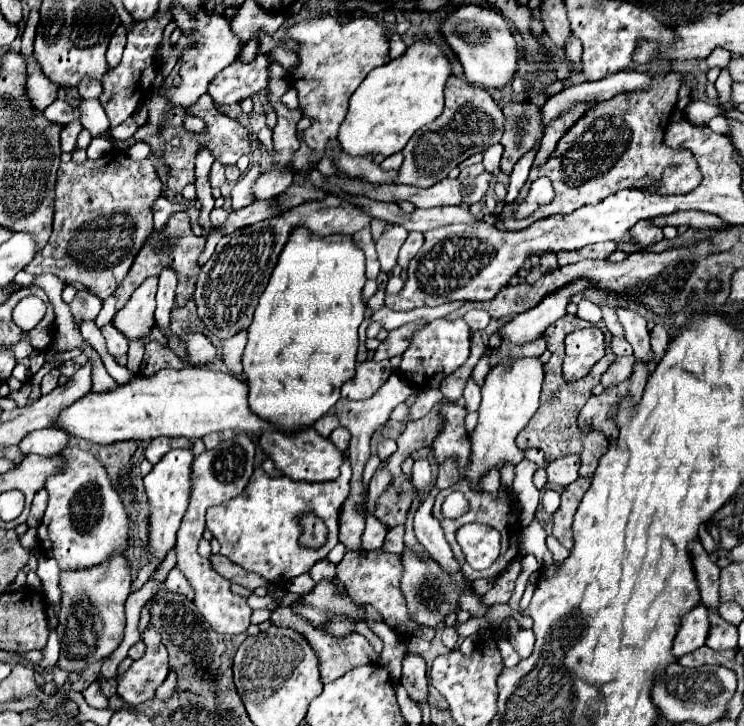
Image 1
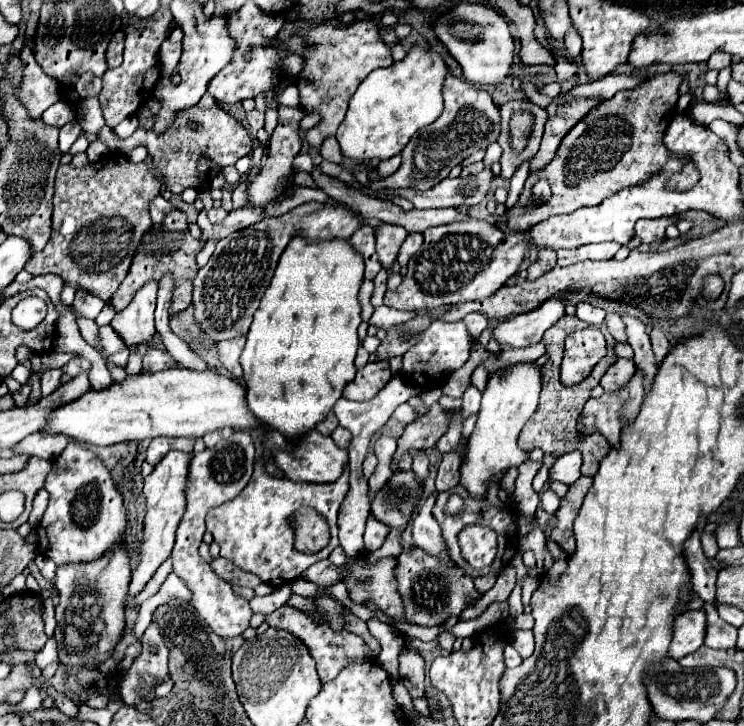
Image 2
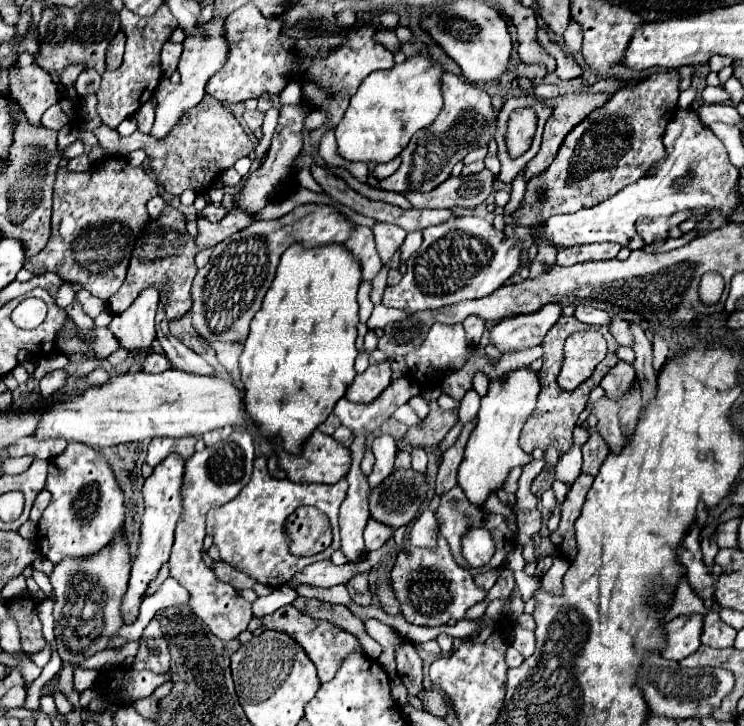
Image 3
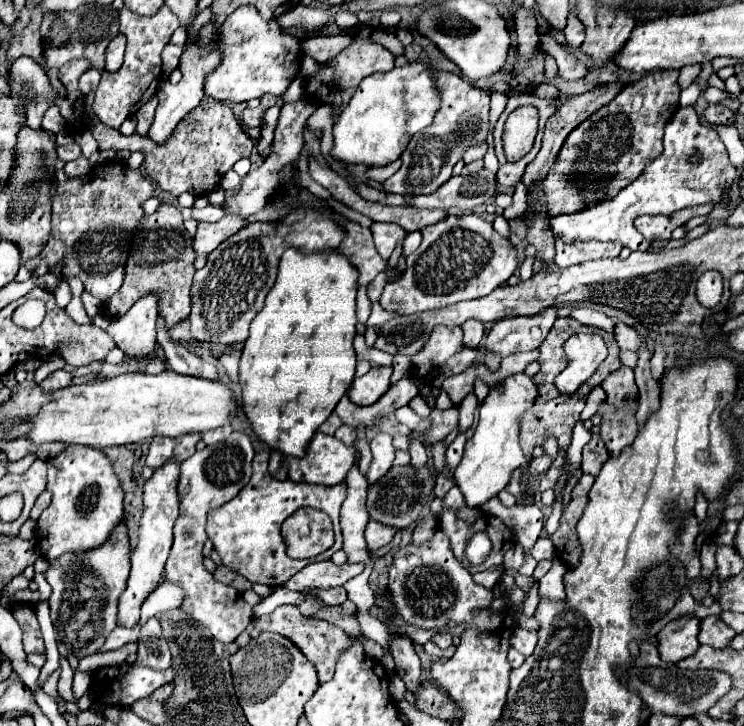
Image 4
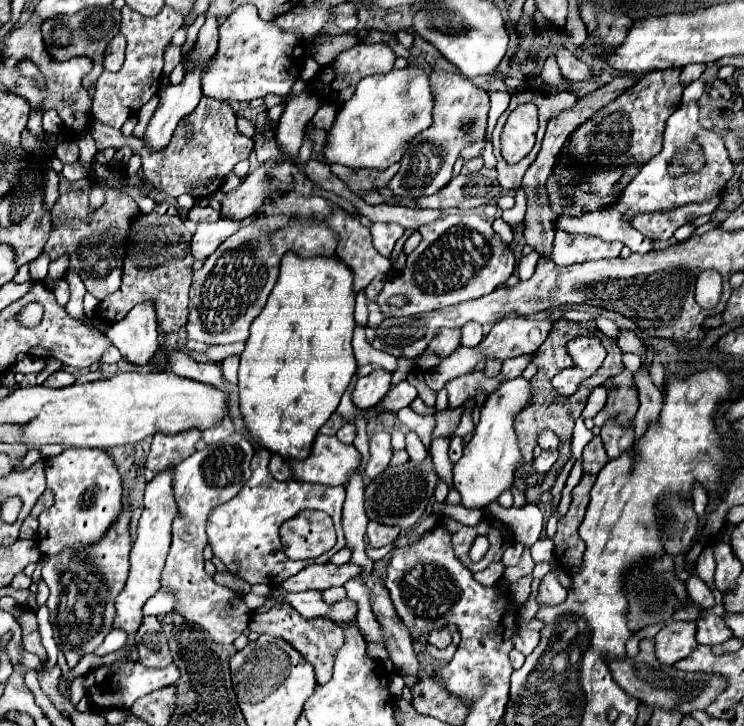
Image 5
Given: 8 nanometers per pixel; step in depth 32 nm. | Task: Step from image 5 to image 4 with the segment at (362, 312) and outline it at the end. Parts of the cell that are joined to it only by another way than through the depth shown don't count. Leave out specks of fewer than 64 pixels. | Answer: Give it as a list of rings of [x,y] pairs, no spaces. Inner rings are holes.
[[[360,286],[358,288],[356,304],[356,315],[358,318],[358,322],[365,325],[371,312],[371,301],[369,300],[367,295],[367,286]]]

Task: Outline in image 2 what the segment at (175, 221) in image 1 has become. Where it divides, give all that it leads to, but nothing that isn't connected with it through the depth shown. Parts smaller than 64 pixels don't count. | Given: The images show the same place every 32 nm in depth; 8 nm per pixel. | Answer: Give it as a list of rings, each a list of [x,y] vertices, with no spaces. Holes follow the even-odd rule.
[[[182,210],[170,212],[170,214],[166,216],[162,228],[156,230],[156,226],[152,226],[152,230],[144,236],[142,244],[138,246],[128,276],[124,278],[124,282],[120,284],[120,288],[118,288],[118,290],[114,292],[114,296],[112,296],[114,308],[116,308],[116,310],[124,310],[124,308],[128,306],[128,302],[132,300],[134,292],[136,292],[144,282],[148,282],[148,280],[160,280],[160,276],[162,276],[164,272],[172,272],[174,278],[176,278],[176,288],[174,288],[174,298],[172,298],[170,314],[176,314],[176,312],[188,308],[188,304],[192,302],[192,282],[194,282],[194,276],[196,276],[196,272],[198,272],[196,256],[198,256],[198,252],[200,252],[202,248],[204,248],[202,240],[190,238],[190,232],[188,232],[188,216],[186,216]]]

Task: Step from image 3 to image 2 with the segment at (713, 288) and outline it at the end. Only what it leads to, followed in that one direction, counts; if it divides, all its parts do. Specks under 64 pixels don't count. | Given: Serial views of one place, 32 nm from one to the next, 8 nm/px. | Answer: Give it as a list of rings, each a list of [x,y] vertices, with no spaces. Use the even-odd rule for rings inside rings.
[[[708,276],[708,278],[704,280],[704,296],[708,296],[708,298],[720,296],[722,288],[724,288],[724,282],[722,282],[720,276]]]

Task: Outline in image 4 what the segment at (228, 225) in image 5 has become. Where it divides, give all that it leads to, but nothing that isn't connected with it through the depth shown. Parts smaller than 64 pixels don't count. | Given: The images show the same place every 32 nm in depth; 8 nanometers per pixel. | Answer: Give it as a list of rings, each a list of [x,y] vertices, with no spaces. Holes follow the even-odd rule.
[[[226,214],[220,222],[198,222],[198,232],[194,236],[194,248],[196,254],[206,254],[216,248],[216,244],[224,242],[232,234],[236,234],[246,220],[240,220],[240,216]]]

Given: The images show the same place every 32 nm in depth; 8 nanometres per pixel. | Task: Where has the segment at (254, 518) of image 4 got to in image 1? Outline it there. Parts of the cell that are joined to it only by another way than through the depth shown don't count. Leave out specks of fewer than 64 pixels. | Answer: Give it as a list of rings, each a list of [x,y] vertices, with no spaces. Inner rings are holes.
[[[344,452],[340,476],[330,482],[296,482],[288,476],[270,478],[258,466],[254,468],[252,480],[240,496],[220,506],[212,506],[206,512],[206,528],[222,544],[220,554],[242,566],[246,572],[256,572],[272,584],[286,584],[290,578],[308,572],[318,560],[326,558],[328,552],[339,543],[338,519],[342,500],[350,492],[350,460]],[[312,512],[328,526],[328,540],[320,548],[306,548],[300,544],[300,516]]]

